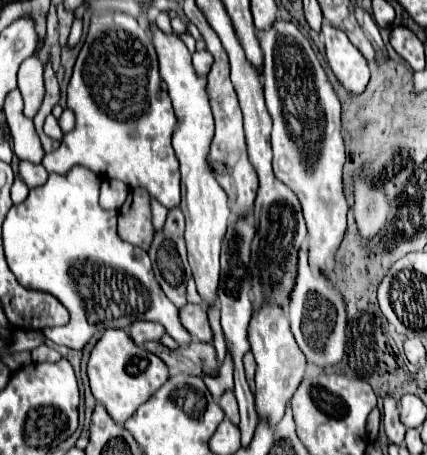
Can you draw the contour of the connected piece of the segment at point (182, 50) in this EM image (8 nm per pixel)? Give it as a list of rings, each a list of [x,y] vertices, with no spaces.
[[[156,22],[148,24],[148,32],[152,36],[158,62],[160,62],[160,76],[168,86],[168,94],[172,98],[178,126],[172,136],[172,146],[176,152],[176,158],[180,162],[180,184],[182,184],[182,212],[186,216],[186,246],[188,246],[188,262],[192,268],[192,276],[196,280],[196,290],[202,296],[204,304],[210,306],[216,302],[216,288],[220,280],[220,250],[222,240],[226,234],[228,224],[228,200],[224,190],[220,190],[220,184],[216,178],[212,178],[212,168],[208,166],[206,154],[208,154],[208,142],[212,142],[212,130],[214,120],[208,106],[208,96],[204,90],[204,76],[198,76],[192,68],[190,52],[186,44],[180,40],[176,32],[164,34]]]

